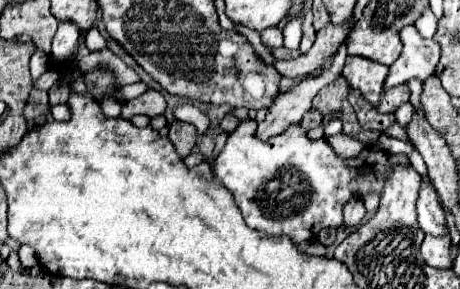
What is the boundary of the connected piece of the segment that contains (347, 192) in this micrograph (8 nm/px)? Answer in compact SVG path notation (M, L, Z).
M249 118L241 122L237 130L229 134L225 148L213 160L213 176L219 180L219 184L223 184L233 194L235 204L239 206L245 222L251 228L263 230L269 236L285 234L295 244L317 238L321 228L339 228L343 224L343 206L351 198L363 198L367 194L381 194L395 166L403 166L403 168L411 166L405 154L389 154L383 150L377 152L373 148L365 148L361 154L353 158L339 158L325 138L311 140L307 136L307 130L301 124L291 124L285 132L265 142L255 136L255 130L257 130L257 120Z

